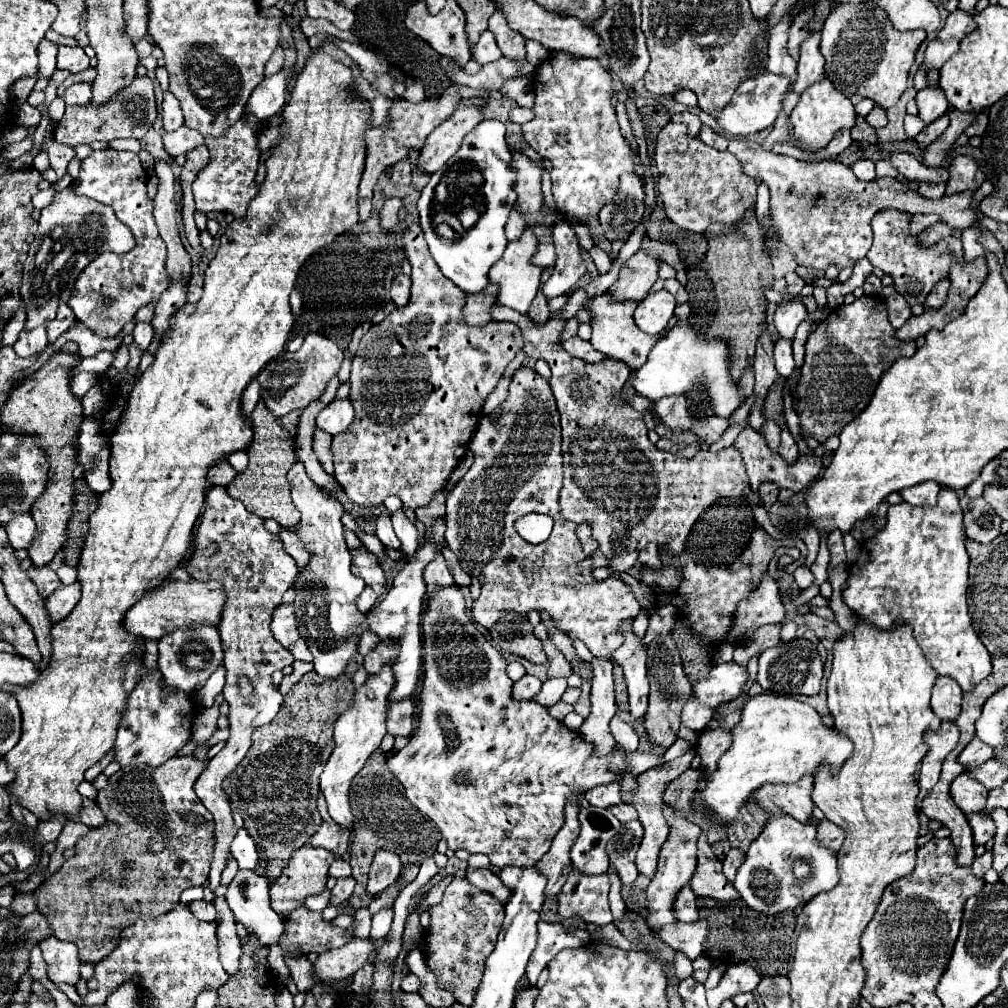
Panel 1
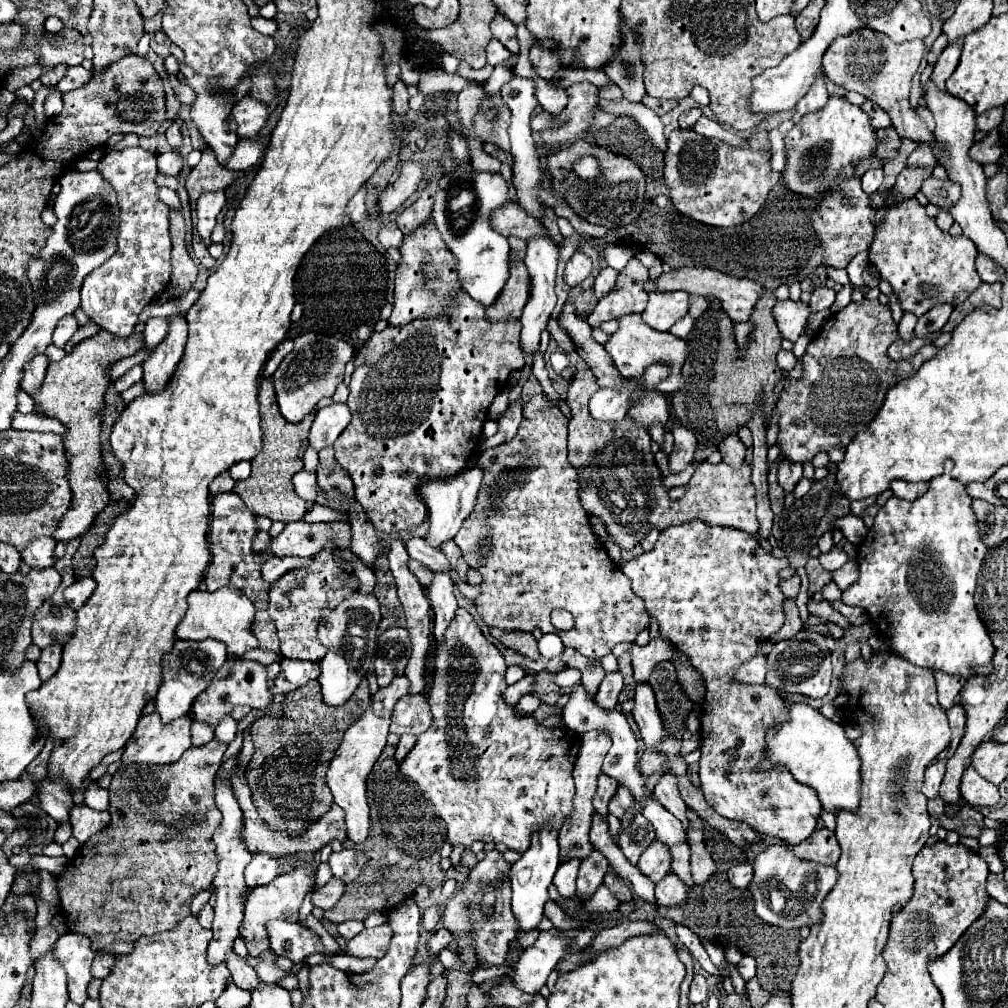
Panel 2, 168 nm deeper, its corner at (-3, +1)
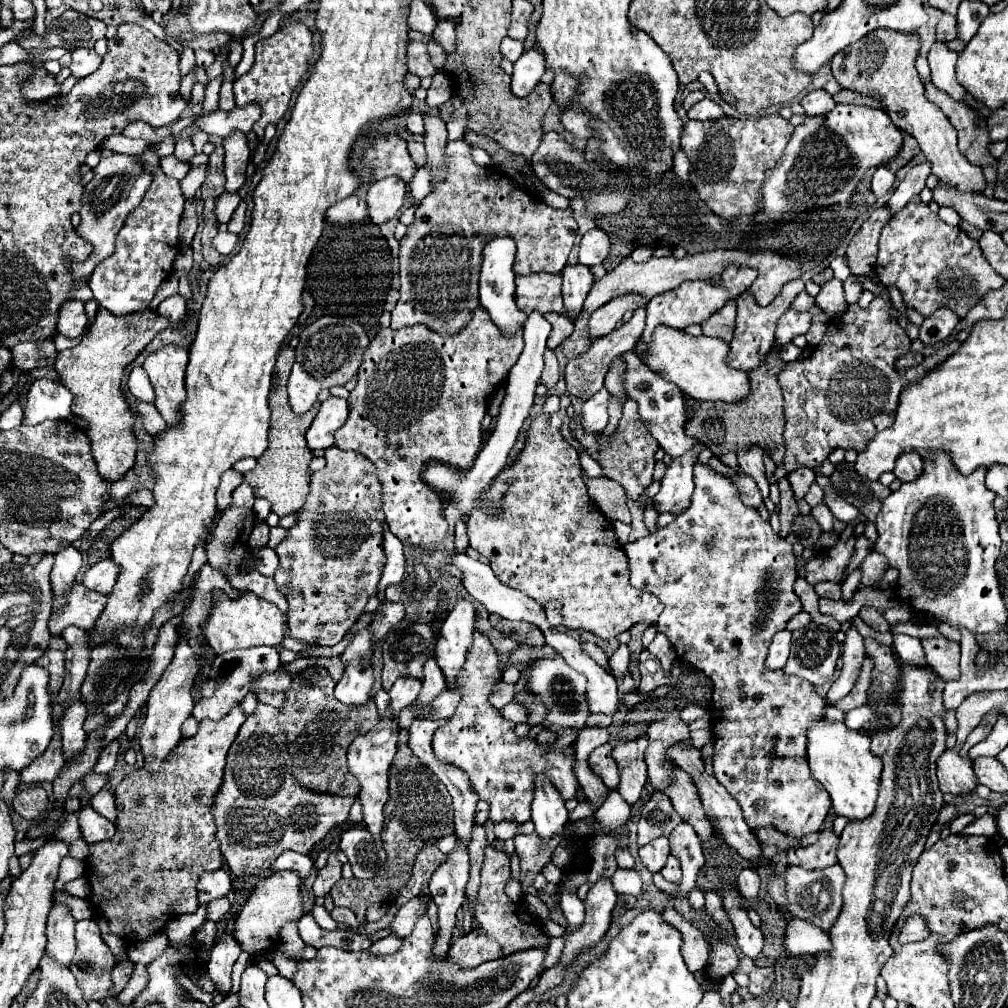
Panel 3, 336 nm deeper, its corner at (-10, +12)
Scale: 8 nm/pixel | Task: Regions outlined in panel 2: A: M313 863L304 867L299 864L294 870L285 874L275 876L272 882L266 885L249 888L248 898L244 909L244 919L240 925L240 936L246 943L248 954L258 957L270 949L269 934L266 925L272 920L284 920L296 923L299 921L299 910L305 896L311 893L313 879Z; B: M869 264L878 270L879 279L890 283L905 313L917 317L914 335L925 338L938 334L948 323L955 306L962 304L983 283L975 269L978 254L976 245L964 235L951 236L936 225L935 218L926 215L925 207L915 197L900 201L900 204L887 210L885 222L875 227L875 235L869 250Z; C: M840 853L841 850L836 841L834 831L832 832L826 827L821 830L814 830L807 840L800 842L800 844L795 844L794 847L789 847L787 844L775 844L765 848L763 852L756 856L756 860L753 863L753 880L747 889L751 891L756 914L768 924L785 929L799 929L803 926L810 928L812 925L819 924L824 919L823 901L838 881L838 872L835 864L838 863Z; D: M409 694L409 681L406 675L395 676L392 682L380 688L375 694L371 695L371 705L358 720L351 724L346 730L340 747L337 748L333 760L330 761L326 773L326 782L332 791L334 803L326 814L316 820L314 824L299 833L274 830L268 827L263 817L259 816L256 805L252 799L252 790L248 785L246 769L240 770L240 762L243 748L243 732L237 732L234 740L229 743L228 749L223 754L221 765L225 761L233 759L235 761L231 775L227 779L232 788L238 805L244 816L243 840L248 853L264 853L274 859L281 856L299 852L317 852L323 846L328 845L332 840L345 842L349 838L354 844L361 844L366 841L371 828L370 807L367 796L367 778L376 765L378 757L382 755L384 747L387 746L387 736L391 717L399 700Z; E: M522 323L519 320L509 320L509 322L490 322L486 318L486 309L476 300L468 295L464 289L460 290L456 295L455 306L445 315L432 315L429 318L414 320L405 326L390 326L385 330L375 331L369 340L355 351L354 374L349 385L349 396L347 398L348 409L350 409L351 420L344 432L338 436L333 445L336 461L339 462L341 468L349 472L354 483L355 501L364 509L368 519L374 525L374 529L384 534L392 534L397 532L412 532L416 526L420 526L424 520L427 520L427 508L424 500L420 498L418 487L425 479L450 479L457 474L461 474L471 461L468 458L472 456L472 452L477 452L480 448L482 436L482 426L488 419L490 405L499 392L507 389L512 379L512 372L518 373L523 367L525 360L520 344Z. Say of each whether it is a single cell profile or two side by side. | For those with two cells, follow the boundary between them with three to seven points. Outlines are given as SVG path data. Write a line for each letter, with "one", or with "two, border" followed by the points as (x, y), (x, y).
A: one
B: two, border (953, 307), (949, 303), (934, 305), (917, 317)
C: two, border (791, 847), (790, 850), (800, 859), (834, 866)
D: two, border (335, 804), (337, 803), (343, 809), (347, 837)
E: one

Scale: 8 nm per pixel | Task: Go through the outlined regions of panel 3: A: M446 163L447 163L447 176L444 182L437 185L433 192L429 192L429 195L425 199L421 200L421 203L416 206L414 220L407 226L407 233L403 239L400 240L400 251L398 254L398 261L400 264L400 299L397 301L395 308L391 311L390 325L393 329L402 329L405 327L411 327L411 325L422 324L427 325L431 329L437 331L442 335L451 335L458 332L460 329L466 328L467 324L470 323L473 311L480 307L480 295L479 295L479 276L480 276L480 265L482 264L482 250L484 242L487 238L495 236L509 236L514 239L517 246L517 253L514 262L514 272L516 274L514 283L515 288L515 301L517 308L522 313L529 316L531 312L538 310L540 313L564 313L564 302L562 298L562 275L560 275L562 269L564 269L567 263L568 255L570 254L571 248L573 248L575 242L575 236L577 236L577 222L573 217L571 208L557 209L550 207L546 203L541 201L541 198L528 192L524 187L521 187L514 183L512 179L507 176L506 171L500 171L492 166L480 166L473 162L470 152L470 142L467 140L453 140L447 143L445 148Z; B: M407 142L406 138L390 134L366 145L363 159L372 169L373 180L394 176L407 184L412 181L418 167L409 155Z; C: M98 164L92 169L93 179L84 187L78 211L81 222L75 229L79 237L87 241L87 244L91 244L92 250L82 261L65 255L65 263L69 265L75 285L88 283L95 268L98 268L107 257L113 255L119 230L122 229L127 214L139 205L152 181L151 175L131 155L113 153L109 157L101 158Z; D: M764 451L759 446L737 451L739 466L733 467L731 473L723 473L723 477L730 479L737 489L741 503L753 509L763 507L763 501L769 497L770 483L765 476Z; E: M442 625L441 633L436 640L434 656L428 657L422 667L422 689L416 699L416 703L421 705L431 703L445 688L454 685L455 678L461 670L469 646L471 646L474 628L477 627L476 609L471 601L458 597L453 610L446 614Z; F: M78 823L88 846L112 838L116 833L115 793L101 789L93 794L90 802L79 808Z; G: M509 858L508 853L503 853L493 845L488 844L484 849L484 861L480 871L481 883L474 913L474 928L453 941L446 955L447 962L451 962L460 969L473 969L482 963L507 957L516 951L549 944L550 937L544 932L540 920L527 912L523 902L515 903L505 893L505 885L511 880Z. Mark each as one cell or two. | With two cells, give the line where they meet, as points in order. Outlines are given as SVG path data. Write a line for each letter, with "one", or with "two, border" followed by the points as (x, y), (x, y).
A: two, border (559, 274), (541, 270), (516, 275)
B: one
C: one
D: two, border (737, 467), (752, 479), (763, 500)
E: two, border (434, 655), (444, 680), (449, 686)
F: two, border (90, 801), (90, 804), (101, 815), (115, 824)
G: one

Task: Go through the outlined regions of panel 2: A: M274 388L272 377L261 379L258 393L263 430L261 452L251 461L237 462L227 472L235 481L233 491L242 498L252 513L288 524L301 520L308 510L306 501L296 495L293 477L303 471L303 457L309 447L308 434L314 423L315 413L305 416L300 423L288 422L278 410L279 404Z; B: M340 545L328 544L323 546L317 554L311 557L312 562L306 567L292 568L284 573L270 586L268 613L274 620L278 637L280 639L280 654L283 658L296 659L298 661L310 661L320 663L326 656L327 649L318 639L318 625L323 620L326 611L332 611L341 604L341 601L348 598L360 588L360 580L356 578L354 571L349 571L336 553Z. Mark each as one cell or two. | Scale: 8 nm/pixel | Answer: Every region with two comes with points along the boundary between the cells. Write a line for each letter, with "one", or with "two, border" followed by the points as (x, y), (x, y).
A: two, border (251, 461), (249, 474), (243, 479), (235, 481)
B: one

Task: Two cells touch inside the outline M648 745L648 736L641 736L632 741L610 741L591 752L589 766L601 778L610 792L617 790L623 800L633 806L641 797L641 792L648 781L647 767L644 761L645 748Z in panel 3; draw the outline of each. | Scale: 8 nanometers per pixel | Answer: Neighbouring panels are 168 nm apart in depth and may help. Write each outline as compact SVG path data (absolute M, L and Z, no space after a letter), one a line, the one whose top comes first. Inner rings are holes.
M641 736L632 741L615 743L611 753L620 773L617 792L631 806L640 799L641 792L648 781L647 767L644 761L647 745L648 736Z
M613 741L605 743L594 749L589 757L589 766L598 775L598 778L601 778L610 792L617 790L620 782L620 773L616 761L611 755L614 746Z

